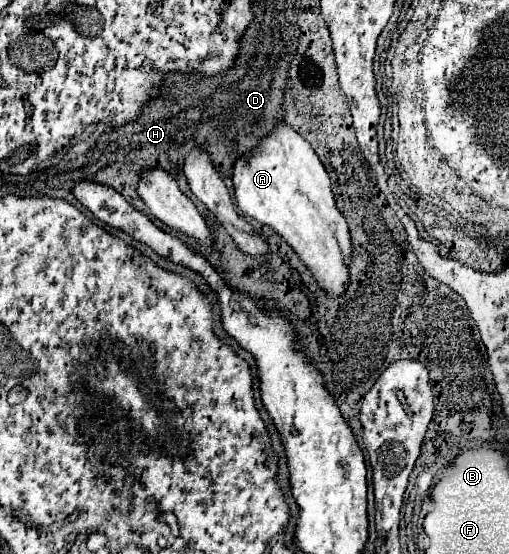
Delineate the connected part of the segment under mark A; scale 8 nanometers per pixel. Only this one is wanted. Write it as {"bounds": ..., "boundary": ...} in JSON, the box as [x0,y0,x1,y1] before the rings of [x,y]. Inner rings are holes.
{"bounds":[234,123,352,299],"boundary":[[[280,123],[270,137],[260,141],[260,147],[250,159],[242,157],[236,161],[234,193],[238,209],[262,225],[272,227],[292,247],[330,299],[346,293],[352,257],[348,223],[336,207],[324,165],[302,135],[290,125]]]}

